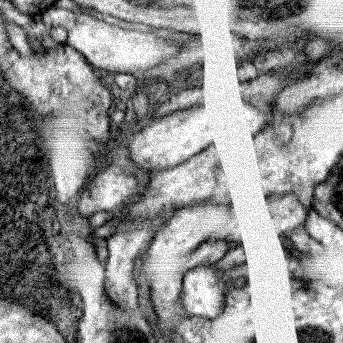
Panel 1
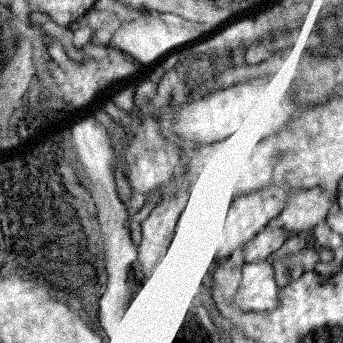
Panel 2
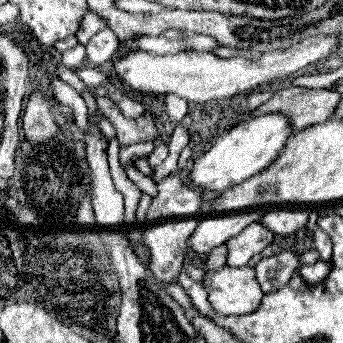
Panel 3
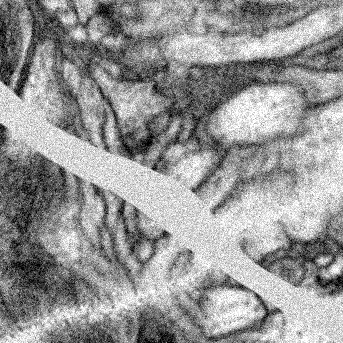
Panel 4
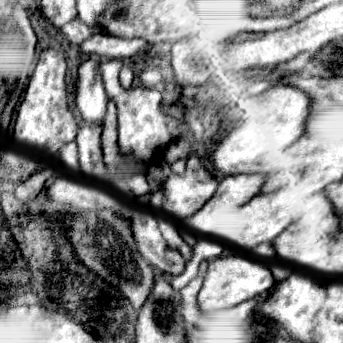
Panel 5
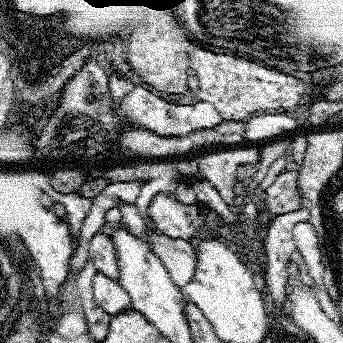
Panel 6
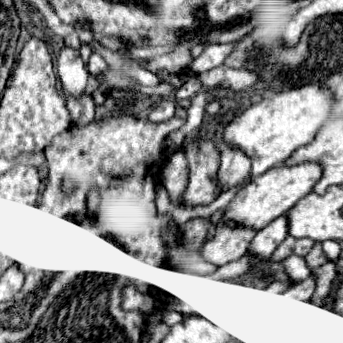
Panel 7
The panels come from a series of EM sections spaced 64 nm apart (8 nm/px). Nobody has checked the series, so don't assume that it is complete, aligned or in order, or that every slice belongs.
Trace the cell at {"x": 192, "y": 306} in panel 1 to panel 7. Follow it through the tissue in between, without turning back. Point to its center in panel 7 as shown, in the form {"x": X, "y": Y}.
{"x": 199, "y": 334}

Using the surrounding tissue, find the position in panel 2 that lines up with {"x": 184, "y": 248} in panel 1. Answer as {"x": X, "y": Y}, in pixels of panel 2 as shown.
{"x": 242, "y": 241}

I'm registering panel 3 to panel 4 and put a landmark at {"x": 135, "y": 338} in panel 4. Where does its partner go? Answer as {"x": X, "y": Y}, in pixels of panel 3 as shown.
{"x": 138, "y": 308}

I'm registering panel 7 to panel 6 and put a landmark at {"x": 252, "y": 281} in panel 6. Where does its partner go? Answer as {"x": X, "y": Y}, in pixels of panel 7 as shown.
{"x": 253, "y": 103}

